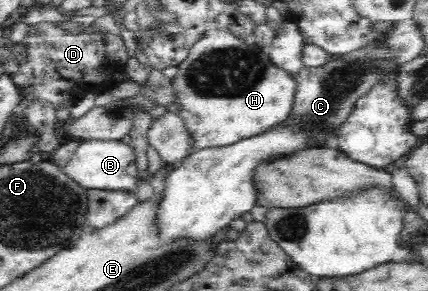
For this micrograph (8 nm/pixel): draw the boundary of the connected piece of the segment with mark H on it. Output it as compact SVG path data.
M215 27L206 30L191 47L189 56L177 66L177 74L171 81L177 91L177 113L183 117L187 131L193 133L195 150L229 146L285 124L297 94L296 76L275 65L269 57L269 49L257 45L251 37L242 39L232 30Z

